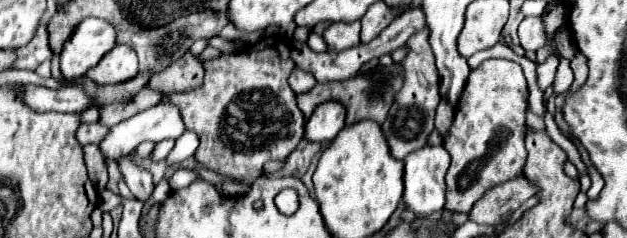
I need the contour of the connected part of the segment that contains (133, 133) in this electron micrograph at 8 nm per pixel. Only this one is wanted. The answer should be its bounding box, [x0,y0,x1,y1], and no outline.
[99,102,185,160]

